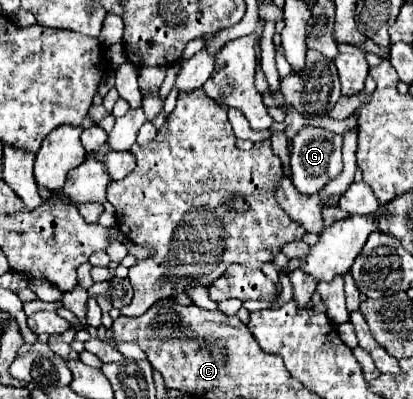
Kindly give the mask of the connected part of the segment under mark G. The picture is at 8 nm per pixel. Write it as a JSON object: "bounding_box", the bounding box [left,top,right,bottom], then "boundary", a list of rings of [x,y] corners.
{"bounding_box":[291,126,343,196],"boundary":[[[303,126],[301,132],[293,138],[293,150],[291,150],[291,180],[295,188],[303,196],[313,196],[319,194],[327,182],[337,178],[343,168],[341,160],[341,136],[333,134],[325,128],[315,128],[315,126]]]}

